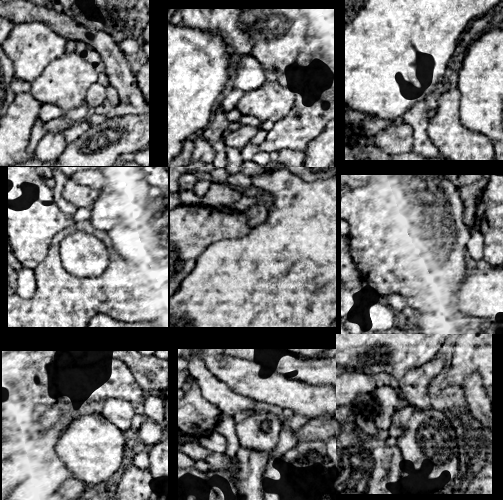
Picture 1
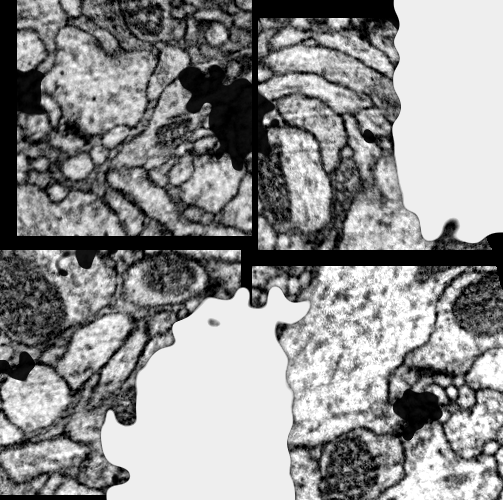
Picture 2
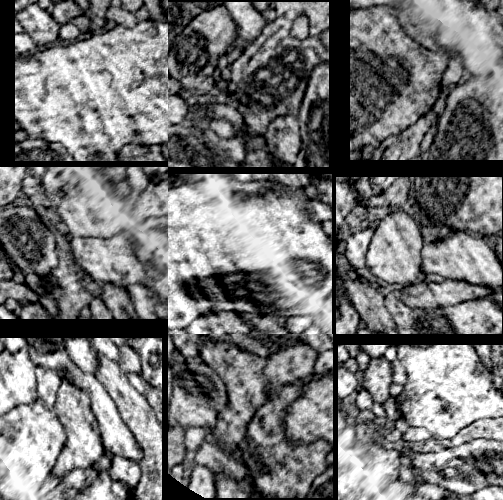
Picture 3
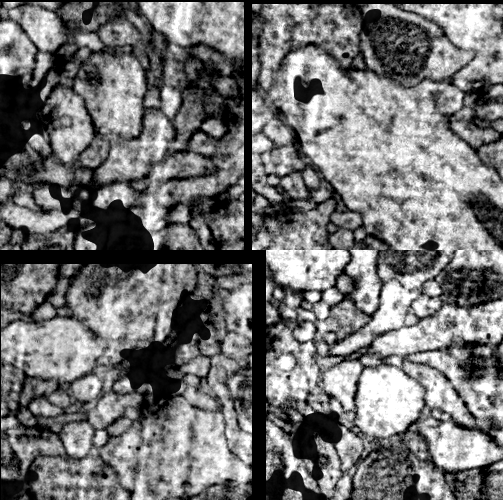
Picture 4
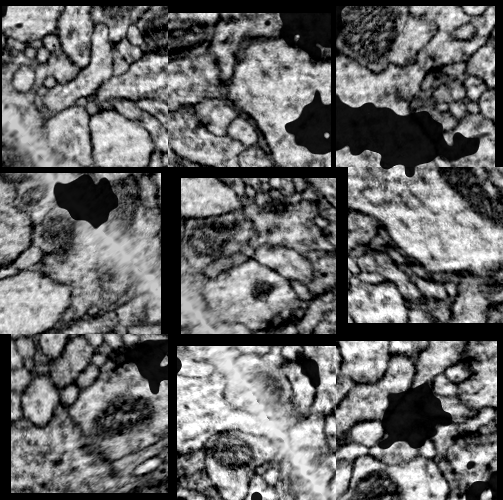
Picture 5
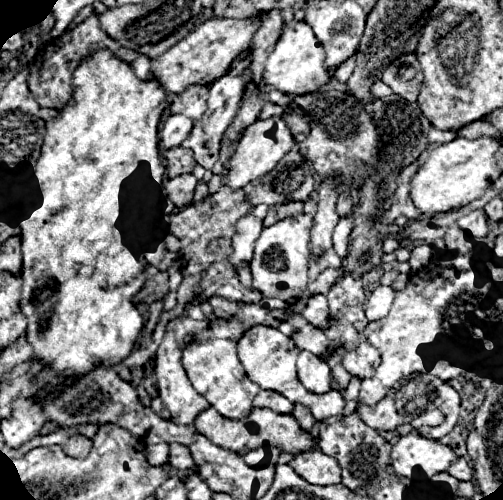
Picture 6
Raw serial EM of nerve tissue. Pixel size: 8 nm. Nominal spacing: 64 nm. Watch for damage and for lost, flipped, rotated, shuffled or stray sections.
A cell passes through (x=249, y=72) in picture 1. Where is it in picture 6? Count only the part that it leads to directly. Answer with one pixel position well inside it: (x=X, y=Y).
(x=176, y=130)

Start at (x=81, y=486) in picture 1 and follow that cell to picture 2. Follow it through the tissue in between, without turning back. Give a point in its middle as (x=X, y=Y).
(x=50, y=355)

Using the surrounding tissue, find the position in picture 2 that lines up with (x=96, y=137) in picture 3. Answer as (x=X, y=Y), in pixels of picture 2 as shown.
(x=362, y=401)

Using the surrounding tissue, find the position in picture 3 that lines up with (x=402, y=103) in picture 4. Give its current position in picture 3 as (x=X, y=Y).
(x=76, y=136)

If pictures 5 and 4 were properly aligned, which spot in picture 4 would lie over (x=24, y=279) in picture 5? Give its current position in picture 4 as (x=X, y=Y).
(x=60, y=321)

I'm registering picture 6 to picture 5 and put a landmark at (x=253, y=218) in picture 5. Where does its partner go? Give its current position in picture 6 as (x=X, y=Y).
(x=234, y=198)

